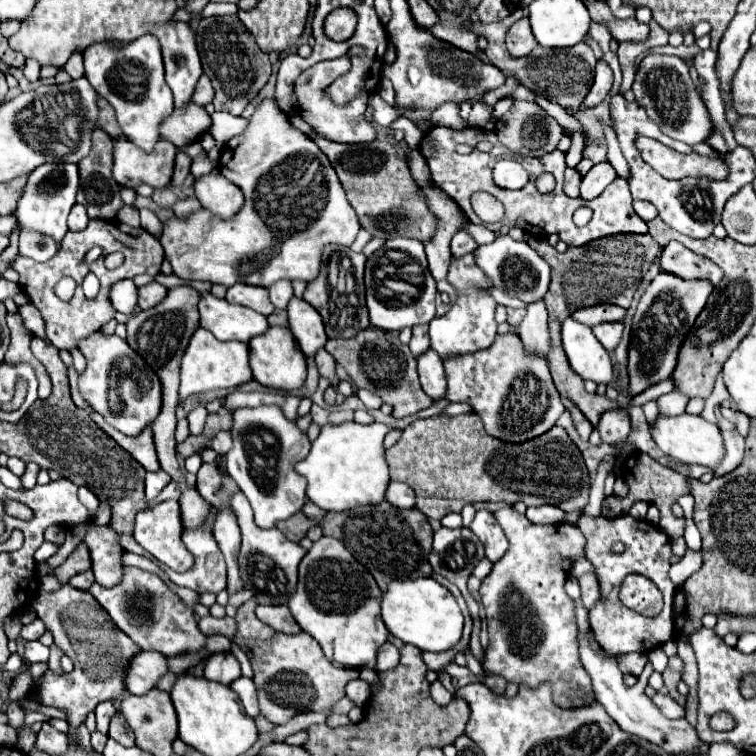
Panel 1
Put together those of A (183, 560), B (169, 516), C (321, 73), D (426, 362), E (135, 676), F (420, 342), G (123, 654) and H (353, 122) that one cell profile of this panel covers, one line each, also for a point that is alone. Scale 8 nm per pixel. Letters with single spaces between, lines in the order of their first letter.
A B
C H
D
E
F
G

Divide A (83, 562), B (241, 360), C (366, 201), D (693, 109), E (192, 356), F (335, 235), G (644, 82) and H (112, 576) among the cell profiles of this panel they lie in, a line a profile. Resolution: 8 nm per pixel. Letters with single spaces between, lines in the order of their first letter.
A
B E
C
D G
F
H

